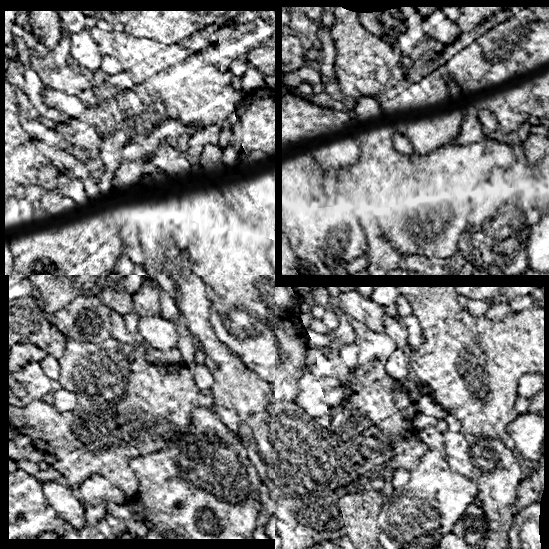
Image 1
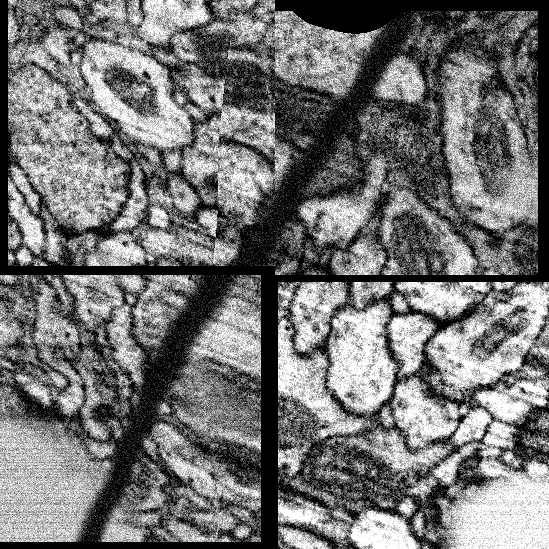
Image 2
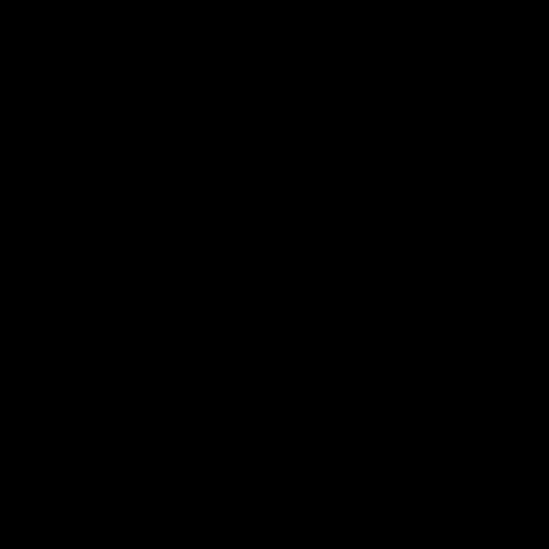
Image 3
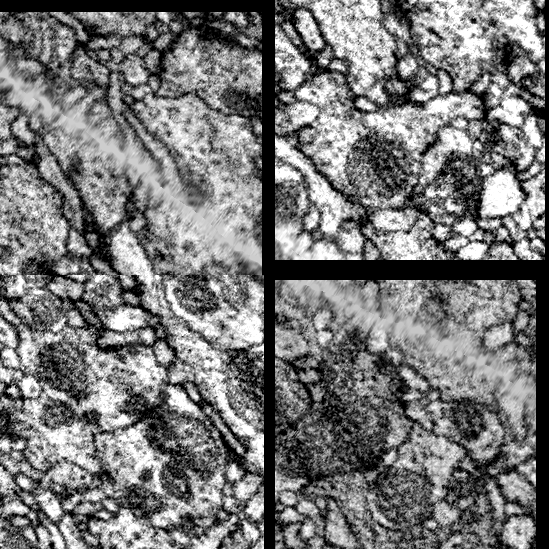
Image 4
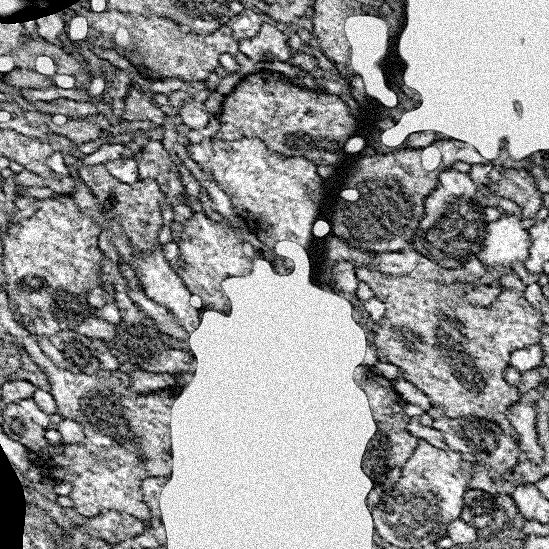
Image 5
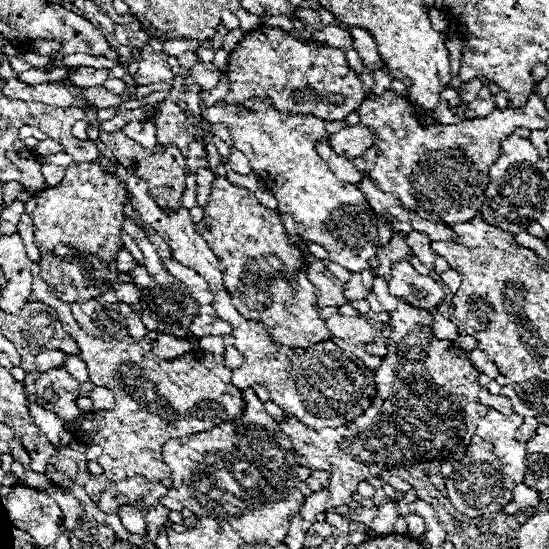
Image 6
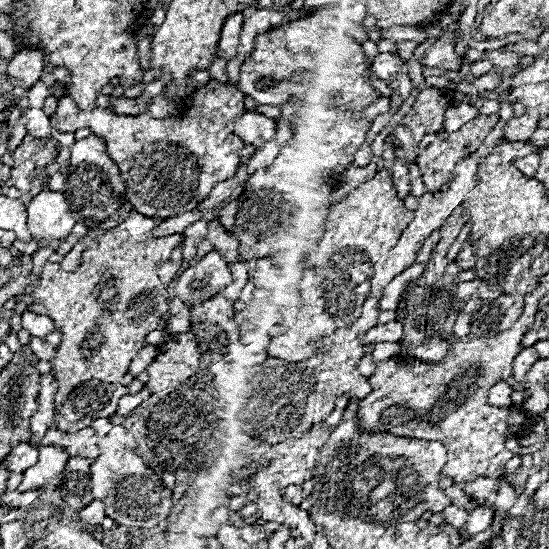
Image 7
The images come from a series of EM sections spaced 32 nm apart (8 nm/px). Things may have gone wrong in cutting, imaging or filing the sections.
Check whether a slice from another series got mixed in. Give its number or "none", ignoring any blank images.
2

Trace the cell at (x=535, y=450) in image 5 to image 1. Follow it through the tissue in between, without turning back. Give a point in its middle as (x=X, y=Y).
(x=529, y=431)

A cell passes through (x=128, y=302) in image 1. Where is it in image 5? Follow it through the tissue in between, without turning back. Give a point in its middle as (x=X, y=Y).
(x=94, y=327)

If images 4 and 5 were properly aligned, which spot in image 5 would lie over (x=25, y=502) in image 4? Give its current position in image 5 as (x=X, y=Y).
(x=72, y=547)

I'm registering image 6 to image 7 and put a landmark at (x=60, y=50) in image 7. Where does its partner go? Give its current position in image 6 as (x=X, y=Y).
(x=536, y=47)

